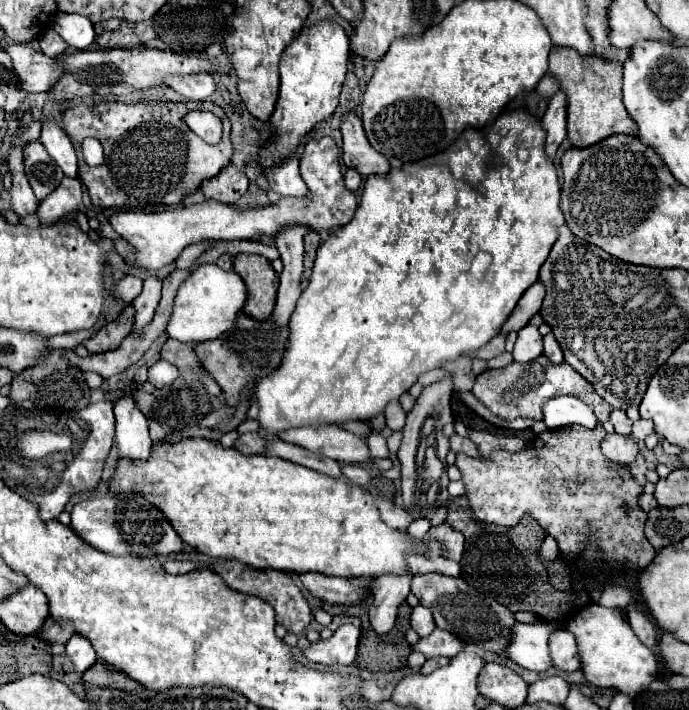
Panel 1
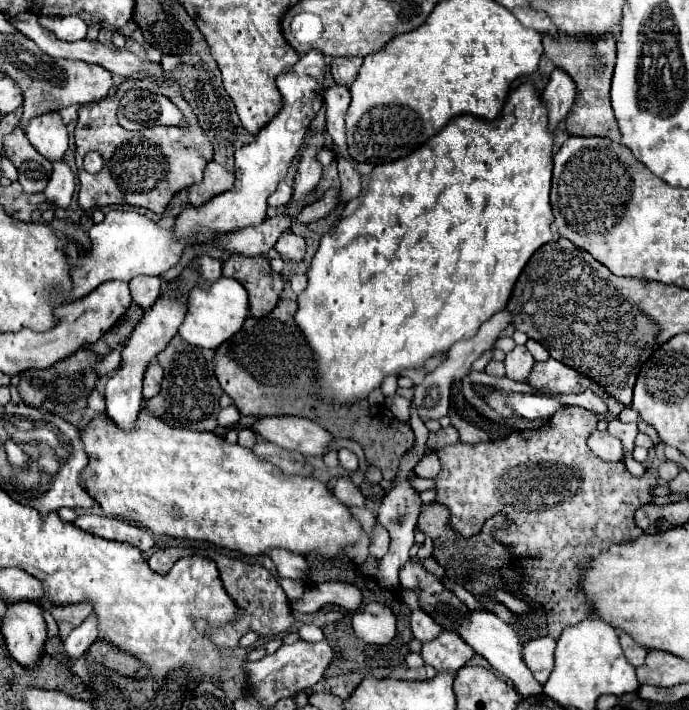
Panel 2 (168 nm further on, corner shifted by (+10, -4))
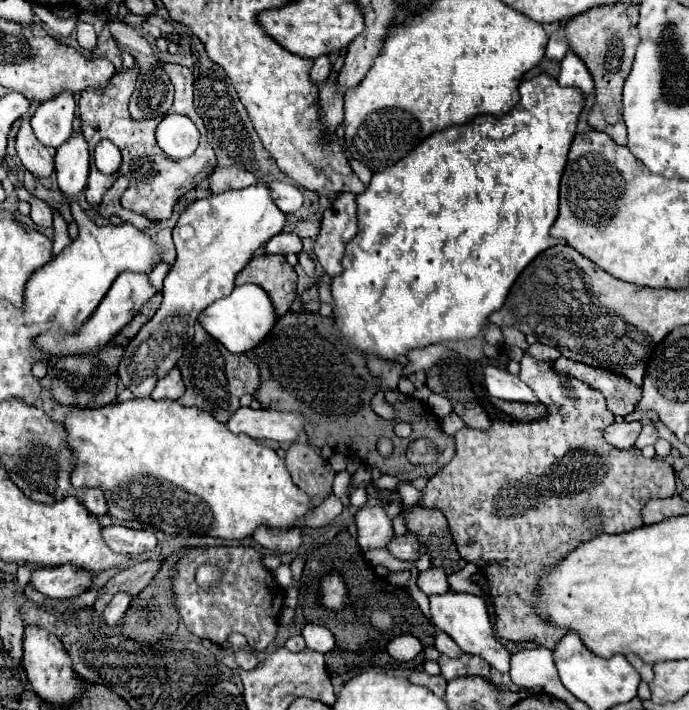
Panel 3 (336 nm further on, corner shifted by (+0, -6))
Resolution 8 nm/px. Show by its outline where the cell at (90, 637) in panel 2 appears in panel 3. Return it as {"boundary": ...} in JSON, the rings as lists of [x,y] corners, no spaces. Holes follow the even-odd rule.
{"boundary":[[[116,593],[116,595],[112,597],[112,601],[110,601],[110,603],[106,605],[106,609],[104,609],[104,621],[106,621],[110,627],[116,625],[118,621],[122,621],[122,617],[124,617],[130,601],[132,601],[132,597],[130,597],[128,593]]]}

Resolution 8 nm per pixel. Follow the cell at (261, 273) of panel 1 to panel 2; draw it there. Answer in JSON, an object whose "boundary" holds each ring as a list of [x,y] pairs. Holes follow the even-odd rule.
{"boundary":[[[232,255],[224,261],[222,275],[234,277],[244,285],[250,299],[250,315],[256,319],[268,315],[276,307],[284,287],[282,277],[270,269],[266,257]]]}

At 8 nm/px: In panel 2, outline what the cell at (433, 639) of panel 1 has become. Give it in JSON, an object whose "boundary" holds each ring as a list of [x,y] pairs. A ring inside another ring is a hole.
{"boundary":[[[442,631],[434,641],[422,643],[420,655],[424,663],[432,665],[436,671],[446,671],[446,669],[458,671],[470,661],[474,649],[458,633]]]}

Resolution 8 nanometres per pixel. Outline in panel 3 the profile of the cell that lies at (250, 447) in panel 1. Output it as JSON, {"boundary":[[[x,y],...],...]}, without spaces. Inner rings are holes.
{"boundary":[[[294,443],[286,451],[286,467],[292,481],[310,497],[332,495],[334,469],[310,445]]]}

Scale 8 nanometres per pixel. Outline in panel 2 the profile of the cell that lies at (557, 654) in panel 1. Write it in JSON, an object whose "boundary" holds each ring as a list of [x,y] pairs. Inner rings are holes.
{"boundary":[[[550,635],[536,637],[524,645],[524,657],[526,665],[534,673],[538,683],[546,683],[552,669],[554,669],[554,651],[556,651],[556,639]]]}

